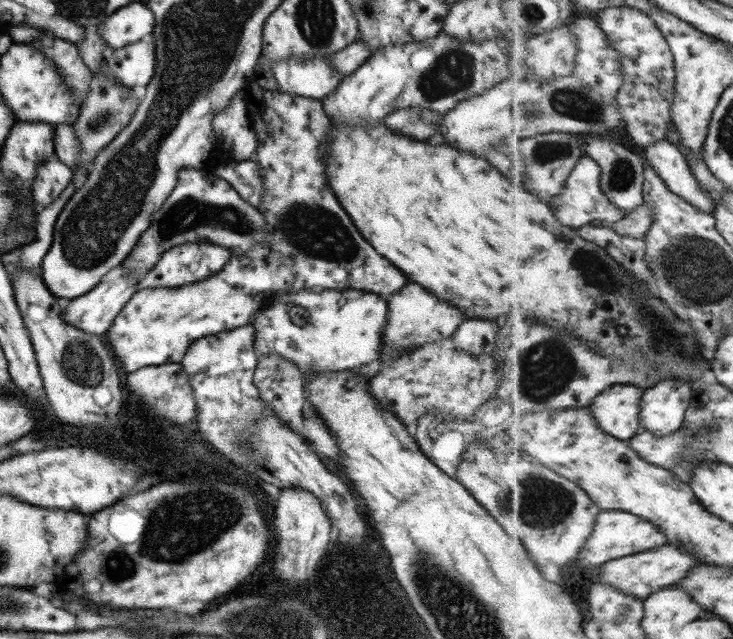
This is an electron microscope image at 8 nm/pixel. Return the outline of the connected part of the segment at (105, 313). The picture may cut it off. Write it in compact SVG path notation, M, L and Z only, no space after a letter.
M113 267L109 272L105 273L105 276L99 280L99 283L90 292L66 300L62 320L73 328L82 330L85 334L98 336L105 332L113 318L116 317L115 314L121 310L121 306L127 304L127 300L137 291L135 290L137 284L135 284L135 280L131 276L133 274L127 274L121 268Z

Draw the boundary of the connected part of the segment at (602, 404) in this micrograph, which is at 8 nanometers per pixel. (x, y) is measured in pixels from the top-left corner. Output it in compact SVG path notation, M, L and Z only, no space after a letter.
M615 384L589 407L605 432L629 441L641 431L643 395L644 390L633 384Z

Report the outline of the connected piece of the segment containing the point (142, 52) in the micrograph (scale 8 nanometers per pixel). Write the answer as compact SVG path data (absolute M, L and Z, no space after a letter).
M149 34L107 54L107 66L121 85L145 86L150 81L155 64L153 41Z

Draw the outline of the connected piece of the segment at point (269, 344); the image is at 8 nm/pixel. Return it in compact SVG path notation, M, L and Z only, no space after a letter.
M299 290L299 292L283 294L277 298L273 297L269 304L250 316L250 325L254 328L254 351L257 357L278 354L281 358L290 360L302 373L310 370L316 370L316 372L352 370L378 359L381 344L383 344L381 328L386 324L385 312L387 312L387 306L379 296L357 292L357 290L343 290L343 292Z

